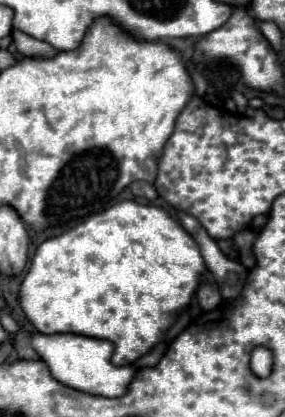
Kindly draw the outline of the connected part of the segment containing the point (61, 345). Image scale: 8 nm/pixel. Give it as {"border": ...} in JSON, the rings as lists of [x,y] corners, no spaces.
{"border":[[[34,334],[32,336],[34,350],[42,356],[42,360],[48,364],[52,376],[62,382],[64,386],[70,386],[74,390],[94,394],[94,396],[106,396],[116,398],[122,396],[134,376],[134,366],[114,366],[110,362],[110,356],[114,352],[114,346],[108,340],[98,338],[86,338],[78,334]]]}

